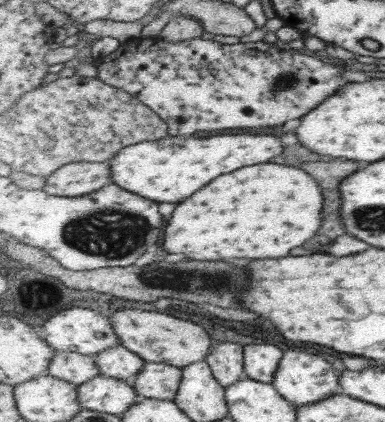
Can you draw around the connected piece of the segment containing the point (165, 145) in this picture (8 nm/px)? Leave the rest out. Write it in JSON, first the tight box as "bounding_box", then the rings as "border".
{"bounding_box":[110,134,283,202],"border":[[[221,134],[210,137],[181,137],[167,136],[161,140],[143,141],[123,148],[119,154],[110,160],[113,164],[113,182],[121,184],[121,188],[129,188],[129,192],[137,192],[149,200],[155,202],[183,202],[189,196],[193,196],[197,190],[201,190],[205,184],[215,180],[221,174],[239,170],[243,166],[253,166],[253,164],[263,164],[269,162],[271,158],[283,154],[283,146],[279,144],[277,136],[265,136],[265,134]]]}

